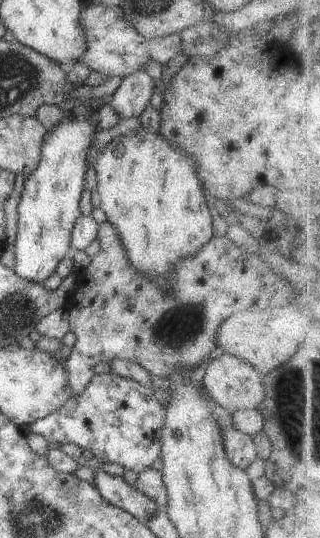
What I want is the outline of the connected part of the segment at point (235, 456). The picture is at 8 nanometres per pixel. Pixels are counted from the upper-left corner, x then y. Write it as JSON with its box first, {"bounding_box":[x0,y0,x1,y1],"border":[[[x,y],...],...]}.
{"bounding_box":[221,428,257,470],"border":[[[232,428],[221,429],[222,442],[224,442],[224,452],[228,456],[228,460],[240,468],[245,470],[249,464],[257,458],[256,445],[250,435],[240,432]]]}

